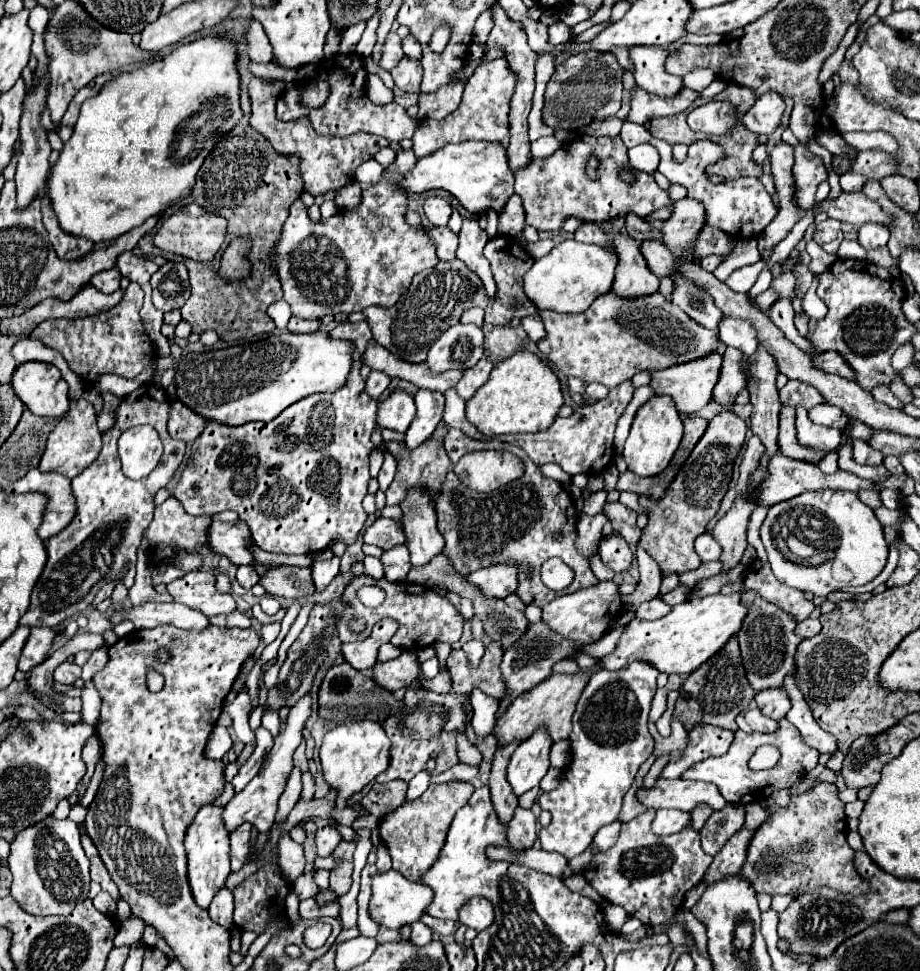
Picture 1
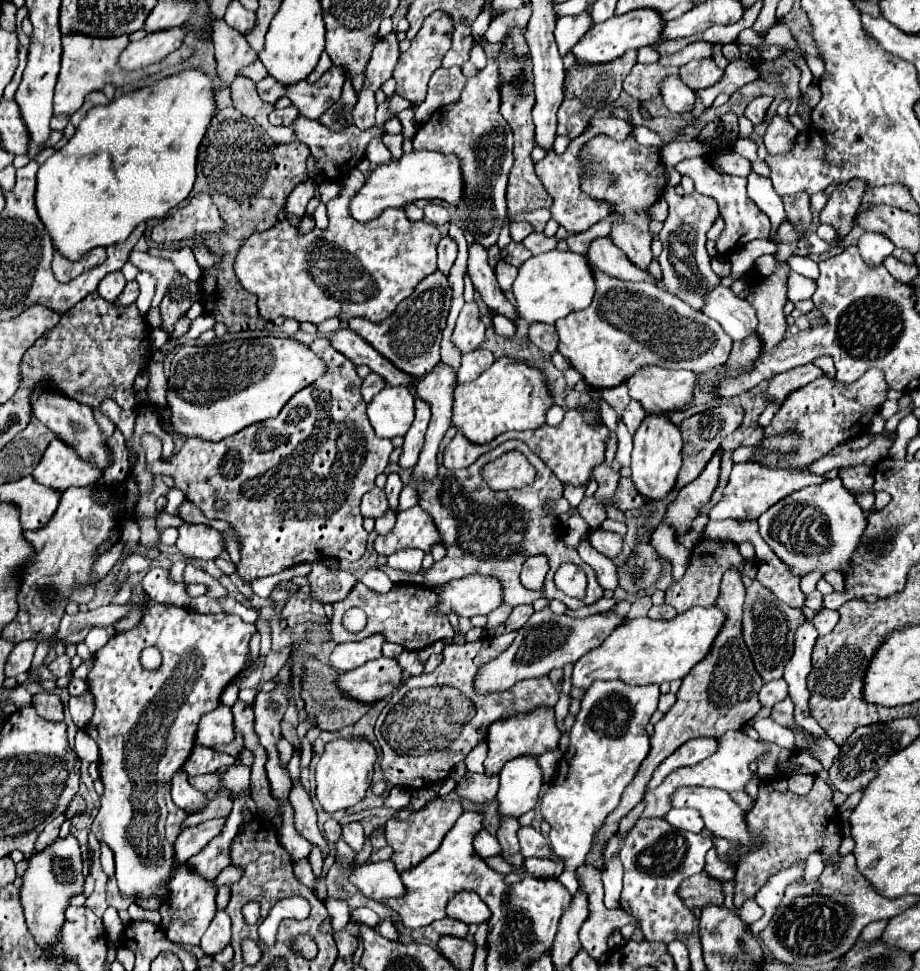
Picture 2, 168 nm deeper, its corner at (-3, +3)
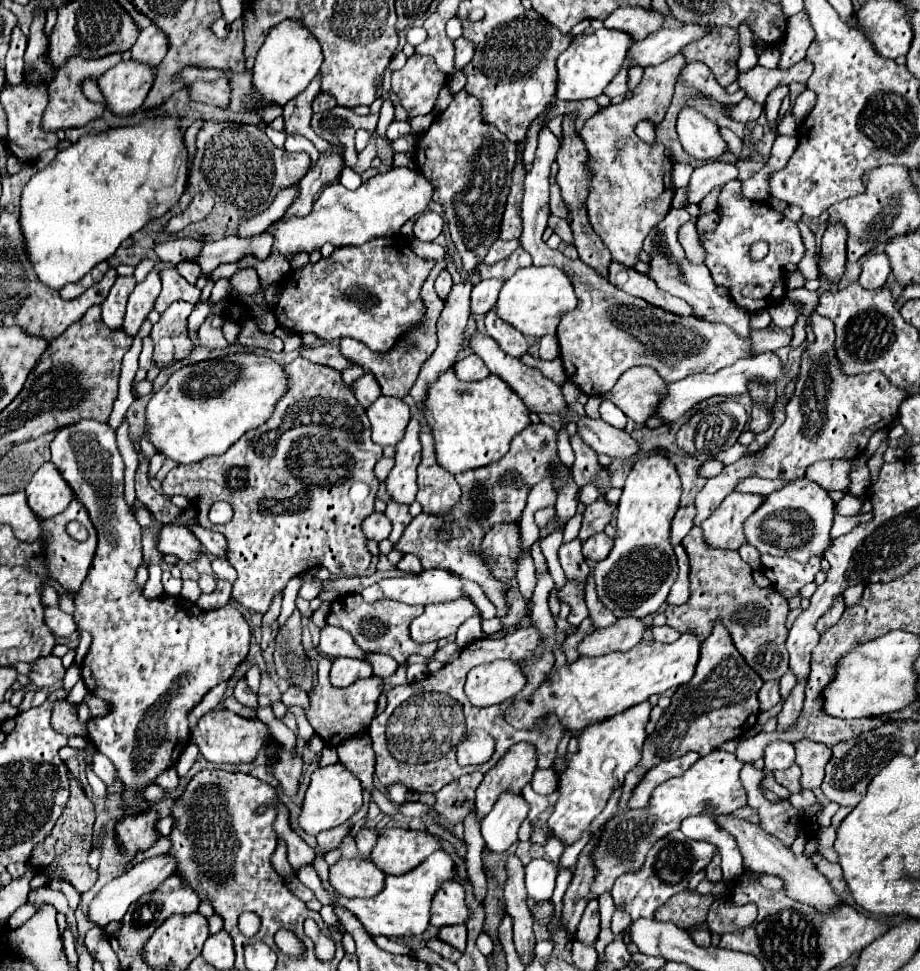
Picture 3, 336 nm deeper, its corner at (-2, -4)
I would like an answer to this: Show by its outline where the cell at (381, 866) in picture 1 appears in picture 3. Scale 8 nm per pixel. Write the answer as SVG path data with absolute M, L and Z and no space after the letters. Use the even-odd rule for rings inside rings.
M361 828L355 836L355 842L357 842L357 848L361 852L361 858L365 860L371 860L371 852L373 852L373 846L377 842L377 830L371 830L371 828Z

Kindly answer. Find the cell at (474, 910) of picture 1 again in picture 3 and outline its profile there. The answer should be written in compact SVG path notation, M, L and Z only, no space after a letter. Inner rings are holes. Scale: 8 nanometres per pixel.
M459 882L445 884L441 892L433 898L433 910L431 910L431 926L453 926L453 924L465 924L469 920L469 906L465 902L465 890Z

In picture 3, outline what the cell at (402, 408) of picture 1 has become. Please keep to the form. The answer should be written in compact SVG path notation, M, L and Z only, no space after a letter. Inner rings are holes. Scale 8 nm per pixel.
M379 396L377 402L367 408L367 416L373 430L373 442L381 446L397 446L409 424L409 406L401 398Z

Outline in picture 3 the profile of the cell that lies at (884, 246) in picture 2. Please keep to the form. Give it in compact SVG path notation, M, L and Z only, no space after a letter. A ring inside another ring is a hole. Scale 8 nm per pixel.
M885 252L867 254L863 260L863 266L861 266L859 284L867 290L879 288L881 284L887 282L889 272L891 272L891 266L889 266L889 256Z

